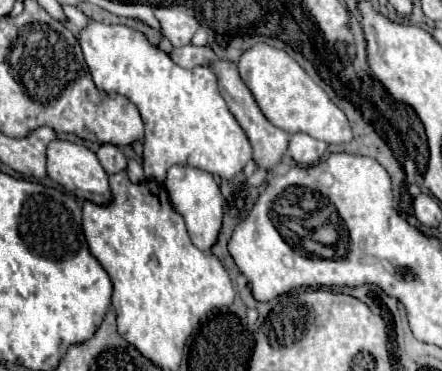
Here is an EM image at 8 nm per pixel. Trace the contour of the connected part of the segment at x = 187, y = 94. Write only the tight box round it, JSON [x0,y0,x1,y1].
[79,21,251,183]

